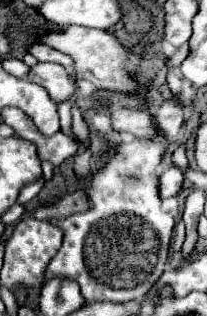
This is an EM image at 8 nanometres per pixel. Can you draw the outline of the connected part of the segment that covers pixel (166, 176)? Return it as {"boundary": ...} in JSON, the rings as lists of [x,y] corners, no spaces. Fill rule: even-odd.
{"boundary":[[[171,165],[169,169],[165,169],[161,173],[161,179],[159,179],[159,193],[161,193],[161,199],[167,199],[167,197],[173,197],[181,191],[183,187],[183,171],[175,165]]]}

